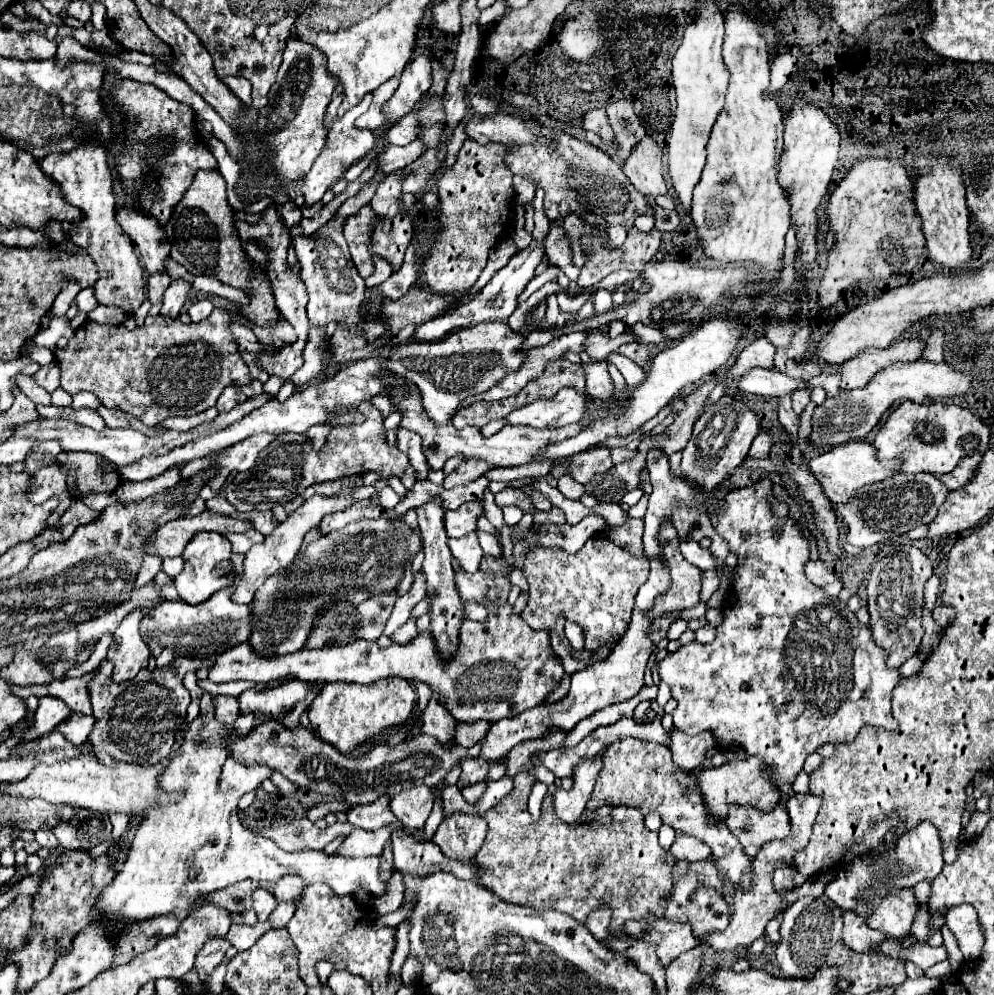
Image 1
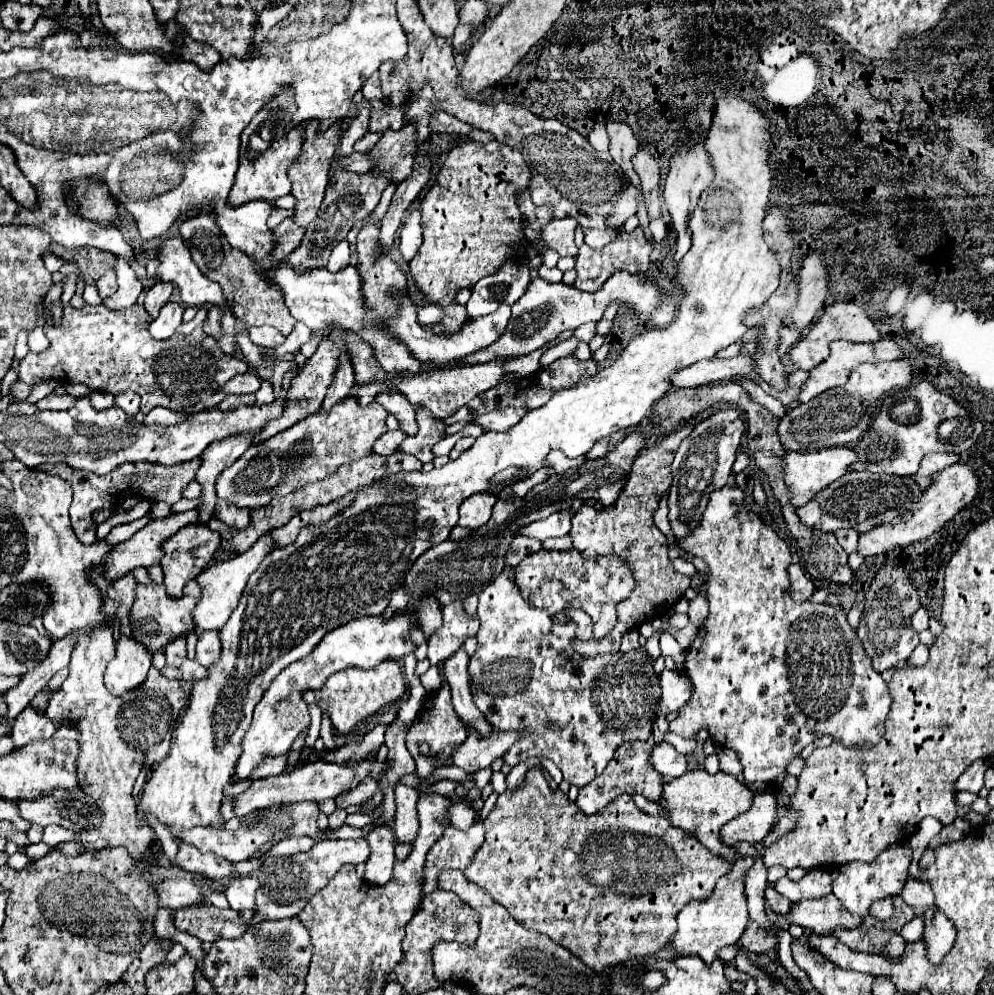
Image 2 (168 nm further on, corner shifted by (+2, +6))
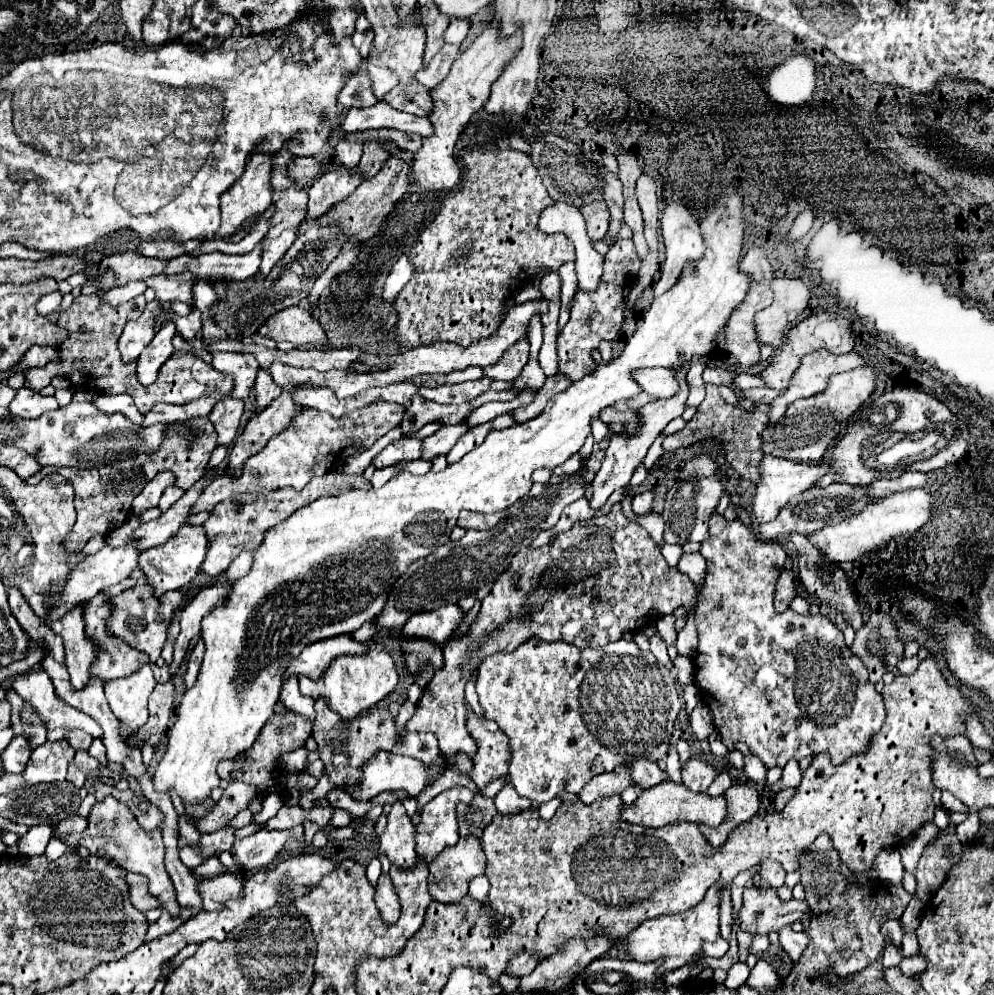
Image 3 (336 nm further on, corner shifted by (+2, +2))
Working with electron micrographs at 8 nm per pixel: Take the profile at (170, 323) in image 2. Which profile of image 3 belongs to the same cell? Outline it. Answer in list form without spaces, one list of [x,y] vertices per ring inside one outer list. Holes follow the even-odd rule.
[[[166,322],[160,326],[160,330],[156,332],[154,340],[144,348],[142,356],[138,358],[138,382],[148,386],[156,380],[160,366],[172,356],[174,346],[172,346],[172,338],[176,334],[176,326],[174,322]]]

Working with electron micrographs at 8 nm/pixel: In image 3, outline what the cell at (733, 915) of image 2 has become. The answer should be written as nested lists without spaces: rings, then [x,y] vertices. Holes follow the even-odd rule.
[[[722,882],[708,888],[704,900],[686,912],[674,912],[666,914],[662,918],[646,920],[642,926],[638,926],[626,940],[628,954],[638,962],[654,962],[662,960],[660,974],[672,972],[682,968],[684,964],[692,964],[702,954],[704,942],[716,942],[720,936],[720,898],[722,898]]]

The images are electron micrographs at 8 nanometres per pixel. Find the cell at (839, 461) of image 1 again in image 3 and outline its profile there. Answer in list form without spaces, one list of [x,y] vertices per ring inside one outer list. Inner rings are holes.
[[[764,456],[762,464],[760,464],[760,472],[762,472],[762,482],[756,486],[756,494],[754,494],[754,504],[752,504],[752,514],[758,522],[770,522],[778,516],[778,512],[784,508],[784,504],[788,504],[790,498],[810,490],[816,486],[816,482],[830,472],[828,464],[808,464],[808,462],[796,462],[796,460],[788,460],[788,458],[776,458],[776,456]]]

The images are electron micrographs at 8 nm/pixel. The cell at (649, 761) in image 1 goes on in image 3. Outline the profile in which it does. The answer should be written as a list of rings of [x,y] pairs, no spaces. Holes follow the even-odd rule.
[[[620,764],[618,768],[614,768],[612,772],[606,774],[598,774],[594,776],[594,780],[590,780],[582,792],[578,794],[578,798],[584,804],[592,804],[596,798],[604,798],[604,796],[618,796],[622,790],[636,786],[632,776],[630,776],[630,764]]]

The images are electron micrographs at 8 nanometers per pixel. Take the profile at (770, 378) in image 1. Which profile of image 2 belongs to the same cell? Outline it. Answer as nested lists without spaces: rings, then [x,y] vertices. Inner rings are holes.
[[[736,356],[728,360],[700,360],[690,368],[682,368],[682,372],[670,376],[672,388],[698,388],[720,380],[736,380],[738,376],[750,376],[752,364],[750,356]]]

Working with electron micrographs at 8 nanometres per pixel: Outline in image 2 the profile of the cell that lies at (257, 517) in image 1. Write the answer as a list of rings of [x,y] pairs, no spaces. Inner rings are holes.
[[[218,500],[214,508],[214,516],[220,518],[224,524],[234,526],[234,528],[246,528],[250,522],[250,510],[248,508],[238,508],[234,504],[228,504],[224,500]]]

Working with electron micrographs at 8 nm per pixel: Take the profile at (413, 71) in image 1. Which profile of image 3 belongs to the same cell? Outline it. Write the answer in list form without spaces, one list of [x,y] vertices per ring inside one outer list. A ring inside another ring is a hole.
[[[366,140],[364,142],[364,154],[358,164],[358,172],[364,178],[372,178],[382,162],[388,158],[388,142],[386,140]]]

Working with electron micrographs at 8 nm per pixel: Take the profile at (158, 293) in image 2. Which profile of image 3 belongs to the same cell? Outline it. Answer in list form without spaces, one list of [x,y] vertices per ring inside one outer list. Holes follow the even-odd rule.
[[[152,300],[146,304],[142,316],[134,322],[128,324],[120,336],[120,352],[124,356],[126,362],[136,360],[142,350],[150,344],[150,340],[154,338],[154,326],[160,320],[164,308],[160,304],[160,300]]]

